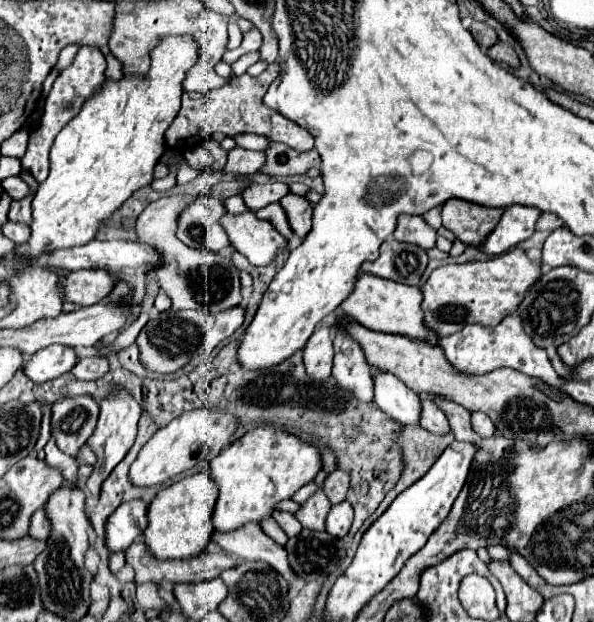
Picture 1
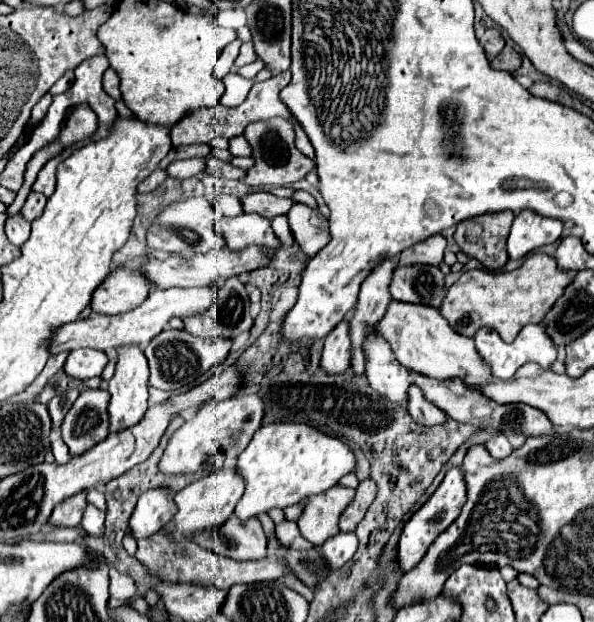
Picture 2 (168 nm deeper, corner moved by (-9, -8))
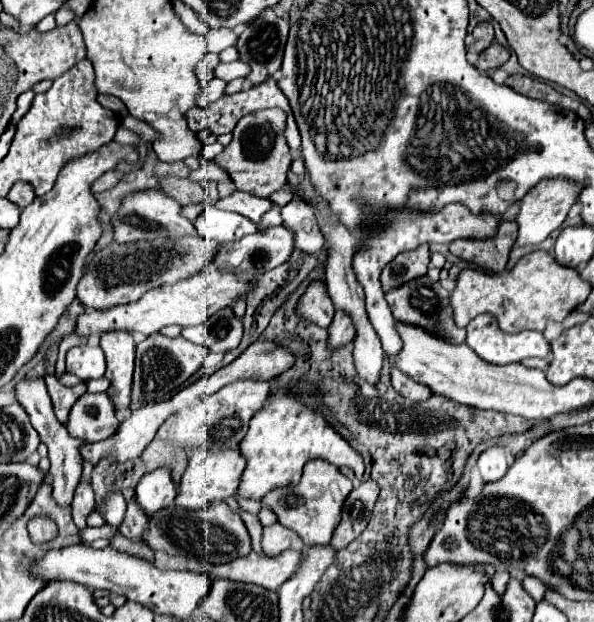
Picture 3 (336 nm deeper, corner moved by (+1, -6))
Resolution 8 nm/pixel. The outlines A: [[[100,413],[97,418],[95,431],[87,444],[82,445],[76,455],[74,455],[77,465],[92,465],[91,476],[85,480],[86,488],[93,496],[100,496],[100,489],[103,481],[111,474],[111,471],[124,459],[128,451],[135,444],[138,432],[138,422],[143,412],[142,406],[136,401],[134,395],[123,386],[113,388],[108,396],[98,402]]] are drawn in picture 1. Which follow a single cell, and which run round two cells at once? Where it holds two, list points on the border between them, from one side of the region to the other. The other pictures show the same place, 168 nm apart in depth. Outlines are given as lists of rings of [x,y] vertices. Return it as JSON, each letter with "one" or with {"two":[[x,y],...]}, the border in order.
{"A":{"two":[[88,443],[96,454],[94,466]]}}

